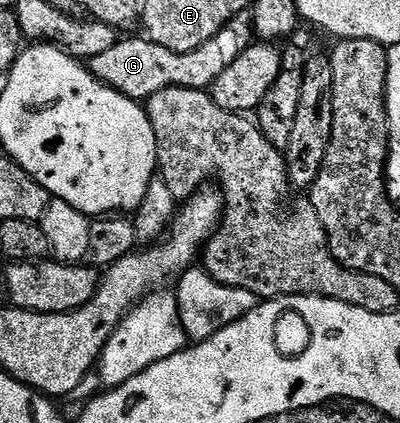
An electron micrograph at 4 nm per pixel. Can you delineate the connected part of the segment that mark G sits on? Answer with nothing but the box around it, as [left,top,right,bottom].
[89,18,253,102]

